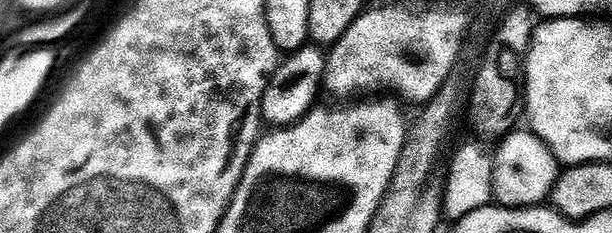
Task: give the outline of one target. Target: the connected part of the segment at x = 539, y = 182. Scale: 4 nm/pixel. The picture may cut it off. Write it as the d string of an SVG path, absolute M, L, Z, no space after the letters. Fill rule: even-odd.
M522 128L509 134L495 150L493 159L493 196L502 206L528 208L546 201L557 182L559 163L546 144L536 134Z

